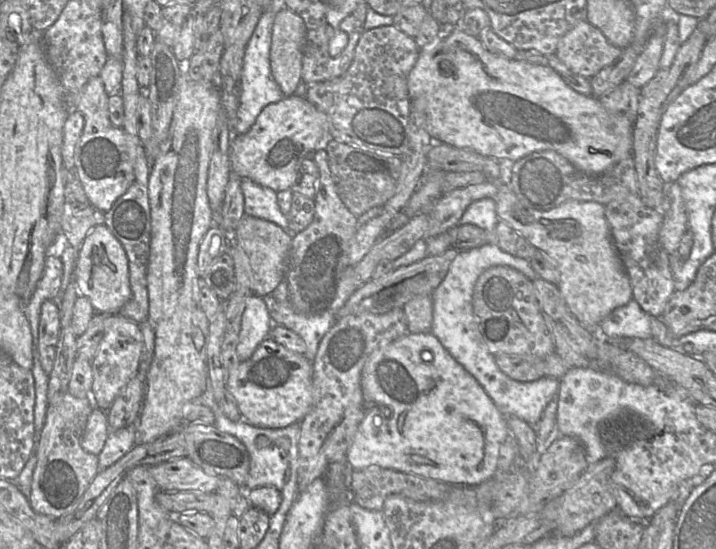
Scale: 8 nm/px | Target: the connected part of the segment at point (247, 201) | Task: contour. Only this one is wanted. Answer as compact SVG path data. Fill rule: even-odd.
M241 180L245 215L272 222L289 231L289 221L277 202L277 192L249 180Z

